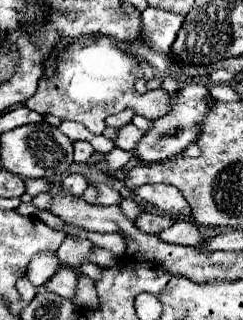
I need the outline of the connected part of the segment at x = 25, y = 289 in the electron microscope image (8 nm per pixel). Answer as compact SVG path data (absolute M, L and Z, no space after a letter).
M27 276L19 278L19 282L17 282L17 290L19 290L19 296L21 296L25 302L31 302L31 300L35 298L35 292L37 292L37 288L29 282Z

